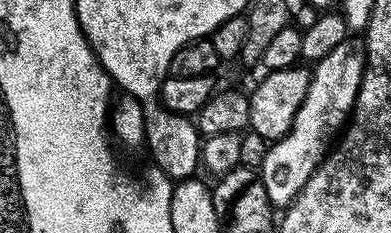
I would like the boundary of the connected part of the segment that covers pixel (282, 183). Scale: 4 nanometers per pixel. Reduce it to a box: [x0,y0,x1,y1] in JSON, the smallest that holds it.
[261,42,365,209]

